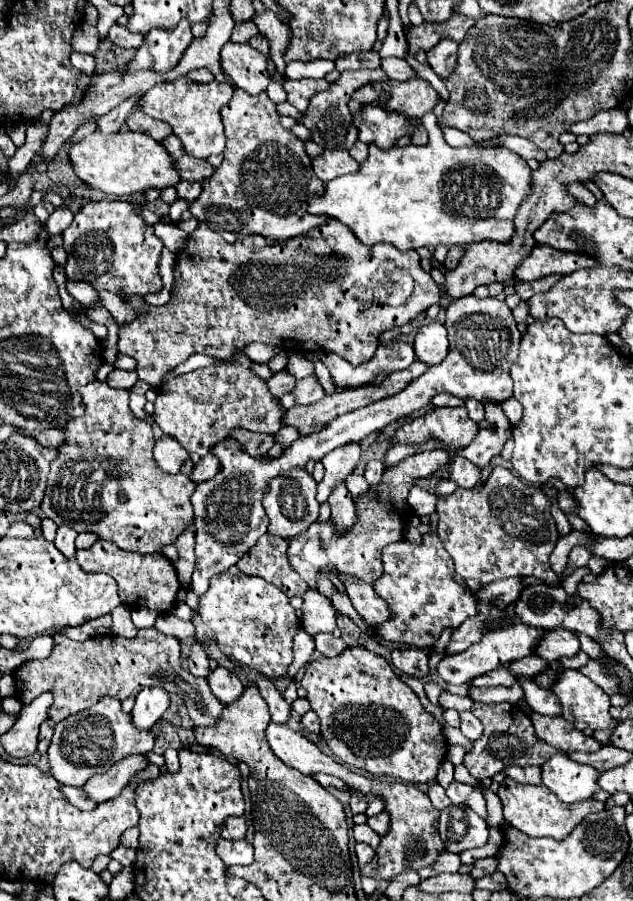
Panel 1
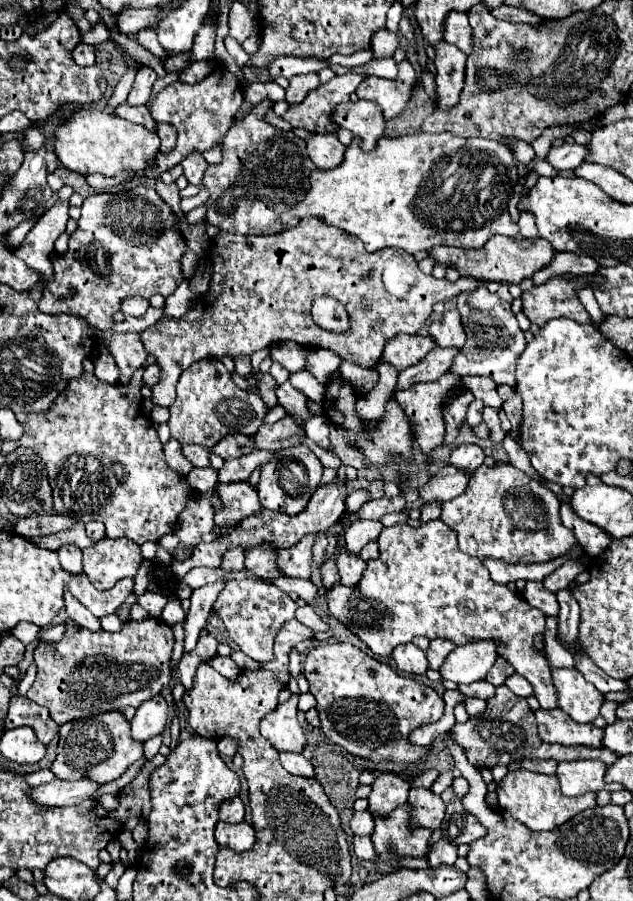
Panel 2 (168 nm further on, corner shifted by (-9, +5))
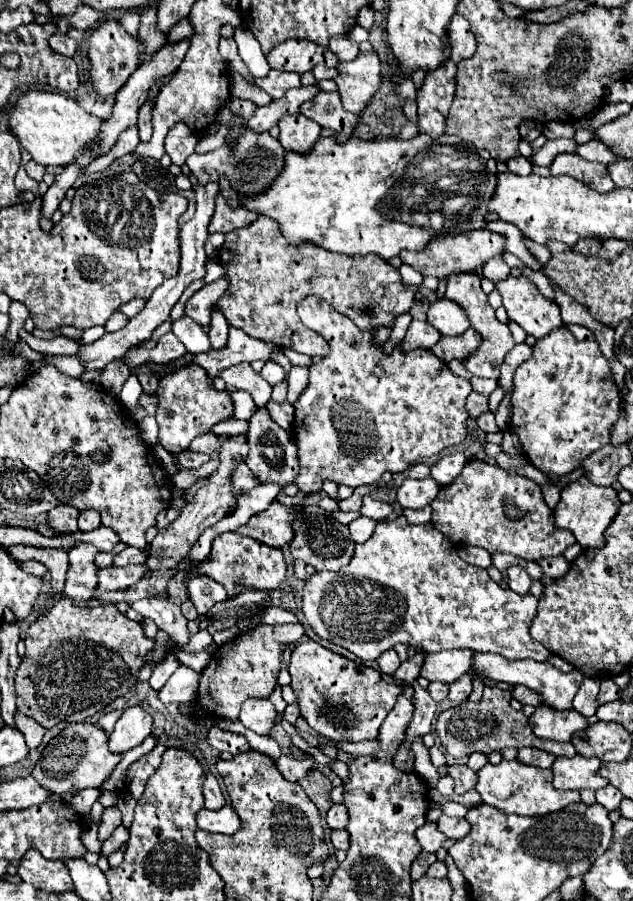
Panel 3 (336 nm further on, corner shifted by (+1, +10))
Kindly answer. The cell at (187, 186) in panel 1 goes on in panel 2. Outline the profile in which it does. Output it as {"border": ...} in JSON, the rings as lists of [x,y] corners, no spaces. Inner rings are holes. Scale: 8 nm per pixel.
{"border":[[[196,152],[188,154],[180,166],[184,168],[184,176],[192,186],[202,186],[202,178],[204,178],[204,172],[208,166],[202,154],[196,154]]]}

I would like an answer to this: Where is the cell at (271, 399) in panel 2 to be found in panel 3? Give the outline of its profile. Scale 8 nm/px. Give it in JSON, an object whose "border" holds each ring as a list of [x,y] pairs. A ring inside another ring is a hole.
{"border":[[[270,401],[270,403],[266,405],[266,409],[268,409],[270,417],[272,417],[282,429],[292,431],[292,423],[294,423],[294,407],[292,407],[288,401],[284,401],[284,403],[274,403],[274,401]]]}

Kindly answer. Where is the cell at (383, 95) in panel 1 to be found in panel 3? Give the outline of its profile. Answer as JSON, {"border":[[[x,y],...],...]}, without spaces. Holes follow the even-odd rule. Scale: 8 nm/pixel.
{"border":[[[374,51],[360,53],[354,61],[338,63],[338,75],[334,77],[338,85],[338,95],[346,111],[360,115],[376,89],[380,87],[380,61]]]}

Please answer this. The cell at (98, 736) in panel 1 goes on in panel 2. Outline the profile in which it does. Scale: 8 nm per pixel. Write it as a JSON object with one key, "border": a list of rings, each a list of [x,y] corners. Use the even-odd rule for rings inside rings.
{"border":[[[106,712],[90,718],[80,718],[74,722],[66,722],[60,726],[60,742],[58,756],[52,764],[52,772],[60,780],[80,780],[84,776],[96,782],[110,782],[124,774],[124,770],[142,758],[144,744],[134,742],[130,734],[130,722],[124,712]]]}

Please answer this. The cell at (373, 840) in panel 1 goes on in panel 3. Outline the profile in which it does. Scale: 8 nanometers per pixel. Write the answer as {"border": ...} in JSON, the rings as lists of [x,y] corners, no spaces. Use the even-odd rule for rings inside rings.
{"border":[[[332,805],[326,813],[326,823],[330,829],[344,829],[348,823],[348,811],[344,805]]]}

